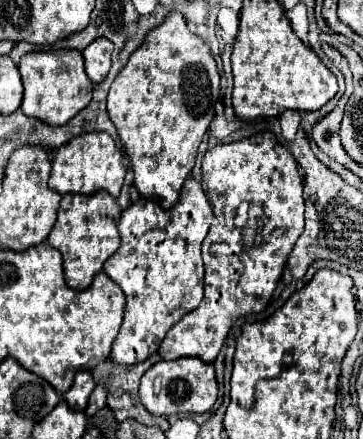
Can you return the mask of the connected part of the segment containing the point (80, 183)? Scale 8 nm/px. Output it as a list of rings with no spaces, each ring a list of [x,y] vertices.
[[[90,132],[72,138],[70,142],[66,142],[66,146],[58,148],[52,162],[48,186],[60,194],[94,194],[98,190],[106,190],[108,194],[118,198],[124,174],[124,156],[122,150],[116,146],[114,138],[106,132]]]

